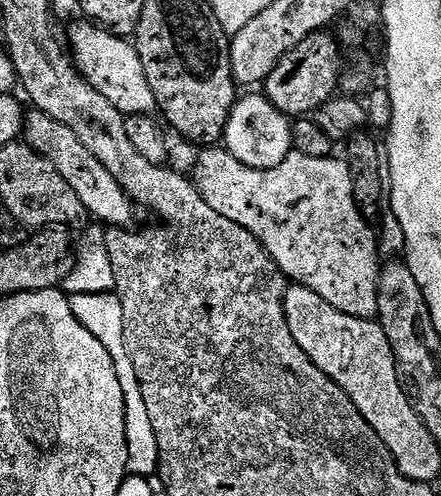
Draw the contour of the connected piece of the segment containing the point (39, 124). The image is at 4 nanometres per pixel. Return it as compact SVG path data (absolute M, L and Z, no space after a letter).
M32 109L24 116L22 139L42 157L49 159L54 169L62 173L62 177L66 177L66 185L70 185L70 189L74 189L74 193L82 197L85 212L96 218L93 220L111 228L126 229L133 224L131 222L137 211L133 199L122 189L122 185L118 185L118 181L114 181L110 169L106 169L106 165L102 165L102 161L98 161L98 157L94 157L94 153L90 153L90 149L86 149L82 141L78 141L74 129L70 129L62 121L54 121L54 117L46 113Z

